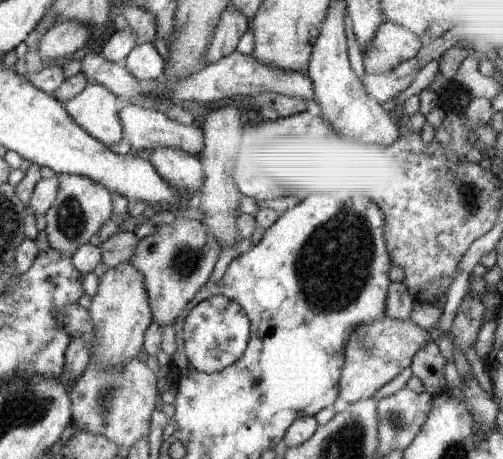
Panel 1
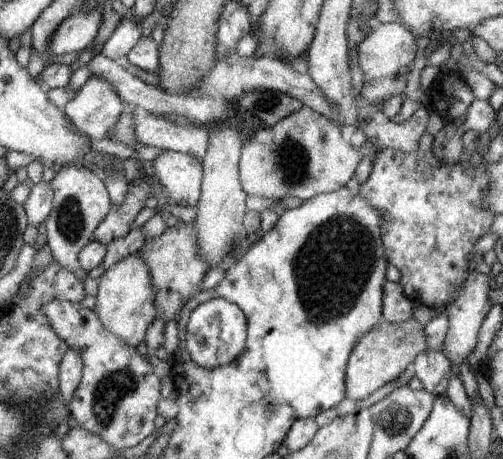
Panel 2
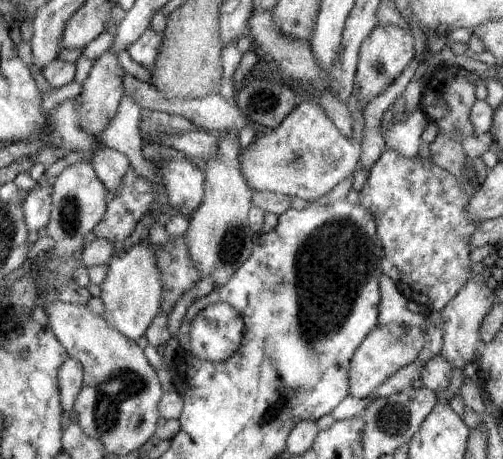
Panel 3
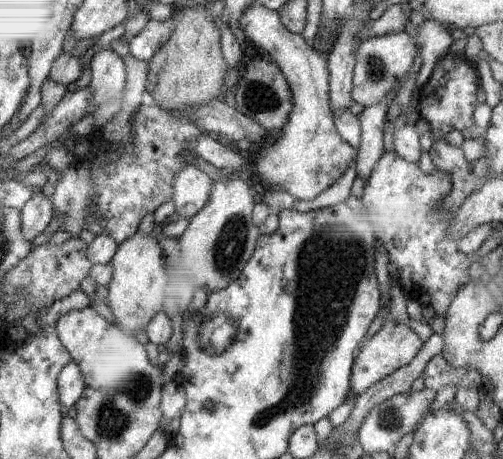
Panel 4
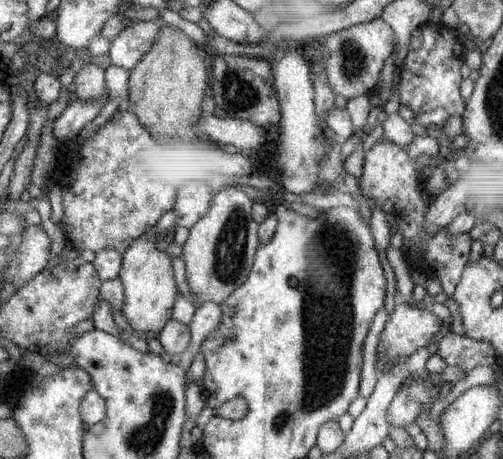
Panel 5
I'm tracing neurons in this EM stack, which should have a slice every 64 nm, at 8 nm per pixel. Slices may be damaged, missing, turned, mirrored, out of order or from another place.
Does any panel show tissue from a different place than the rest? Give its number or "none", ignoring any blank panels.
none

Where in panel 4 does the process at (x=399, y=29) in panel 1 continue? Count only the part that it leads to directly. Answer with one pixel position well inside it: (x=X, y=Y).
(x=382, y=63)

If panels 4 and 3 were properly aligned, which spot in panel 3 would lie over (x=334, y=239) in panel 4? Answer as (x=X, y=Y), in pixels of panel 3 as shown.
(x=334, y=239)

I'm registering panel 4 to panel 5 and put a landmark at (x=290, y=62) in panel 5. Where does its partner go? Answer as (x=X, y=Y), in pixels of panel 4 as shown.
(x=311, y=68)

